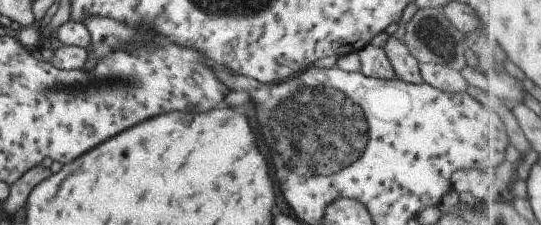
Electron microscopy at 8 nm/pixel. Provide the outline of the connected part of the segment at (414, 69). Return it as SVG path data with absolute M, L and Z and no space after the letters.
M388 36L381 49L385 52L397 79L409 84L423 83L418 71L418 62L407 52L402 40L395 36Z

